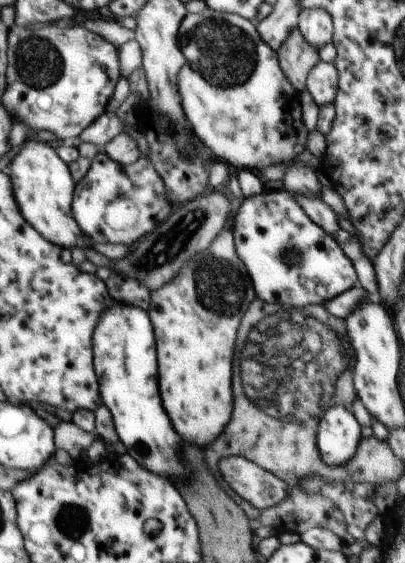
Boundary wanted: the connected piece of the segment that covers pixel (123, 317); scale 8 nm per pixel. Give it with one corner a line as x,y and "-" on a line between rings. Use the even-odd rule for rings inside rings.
113,303
110,307
107,307
106,310
103,310
101,312
100,318
98,319
97,325
94,327
93,333
92,333
92,352
94,357
94,370
99,382
99,391
100,391
100,400
102,404
110,411
110,414
112,415
113,421
114,421
114,428
116,431
116,434
118,435
119,441
125,446
125,449
127,450
127,454
129,454
143,469
148,469
151,473
167,477
173,484
177,484
179,481
186,480
188,477
188,472
190,471
185,464
181,464
179,462
179,456
177,456
177,446
179,446
180,450
180,444
181,437
177,435
177,432
175,430
175,426
171,426
171,422
169,422
169,416
165,414
165,410
163,410
163,404
161,404
161,400
163,398
159,398
159,388
157,388
157,358
155,358
155,338
153,338
153,328
151,328
151,320
149,320
149,316
147,316
147,312
145,310
142,310
141,308
137,308
135,306
129,305
128,303

